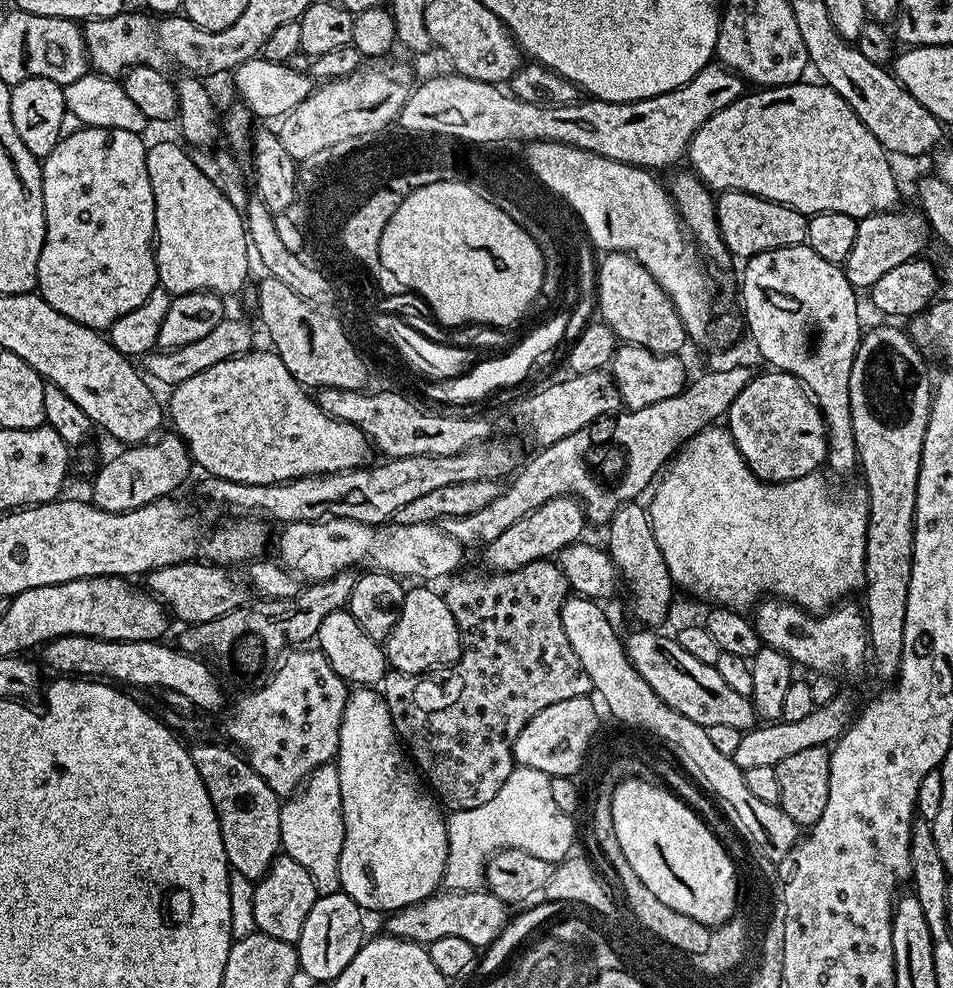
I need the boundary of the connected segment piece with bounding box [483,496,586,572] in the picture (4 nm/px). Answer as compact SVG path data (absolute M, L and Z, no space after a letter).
M559 496L518 518L514 526L498 534L498 538L483 549L484 560L492 572L513 572L535 560L555 557L566 546L577 543L583 537L580 535L584 532L584 524L586 517L580 501L570 496Z

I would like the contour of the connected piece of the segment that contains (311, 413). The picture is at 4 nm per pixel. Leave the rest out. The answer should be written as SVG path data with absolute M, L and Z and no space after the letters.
M253 350L245 352L242 356L235 356L229 360L218 362L214 366L210 366L206 370L202 370L202 374L194 374L194 378L186 378L186 382L175 385L171 389L172 397L169 398L168 404L166 400L166 412L170 417L170 424L174 427L175 435L181 436L188 451L195 463L205 468L209 477L218 480L229 480L230 482L238 482L239 484L281 484L287 480L297 480L303 476L317 476L318 474L330 474L331 472L345 472L351 468L362 468L369 463L368 455L373 455L374 449L365 436L363 430L358 426L354 426L345 420L334 418L330 414L326 414L326 410L322 410L317 406L315 399L306 391L303 384L299 384L294 378L294 374L290 374L290 370L286 370L286 366L282 362L282 358L278 358L275 350L267 350L268 352L259 352Z

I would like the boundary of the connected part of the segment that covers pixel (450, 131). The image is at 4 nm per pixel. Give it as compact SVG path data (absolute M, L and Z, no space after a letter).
M709 62L706 67L688 84L678 86L669 92L651 96L645 100L630 102L610 102L584 98L570 106L534 106L530 102L522 102L516 96L509 94L503 87L486 82L478 82L474 78L466 78L457 72L448 76L432 76L413 87L411 95L398 117L403 131L421 135L451 136L452 139L467 140L473 146L484 144L504 144L507 140L549 140L555 144L569 144L587 152L598 154L602 158L617 160L623 164L633 164L635 168L668 168L679 160L685 159L688 143L694 138L697 130L707 120L714 118L718 110L730 106L735 100L741 99L746 92L746 81L737 72L731 72L719 62Z

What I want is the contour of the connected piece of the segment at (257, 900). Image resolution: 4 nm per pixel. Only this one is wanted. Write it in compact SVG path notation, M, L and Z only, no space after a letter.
M281 854L272 861L265 876L261 880L255 881L253 888L256 889L252 892L250 906L254 910L254 922L257 929L266 933L270 938L278 938L287 944L295 944L302 934L302 926L306 923L306 914L310 914L310 906L314 906L317 897L314 878L310 878L306 866L302 866L302 862L294 862L294 858L290 858L286 854Z

